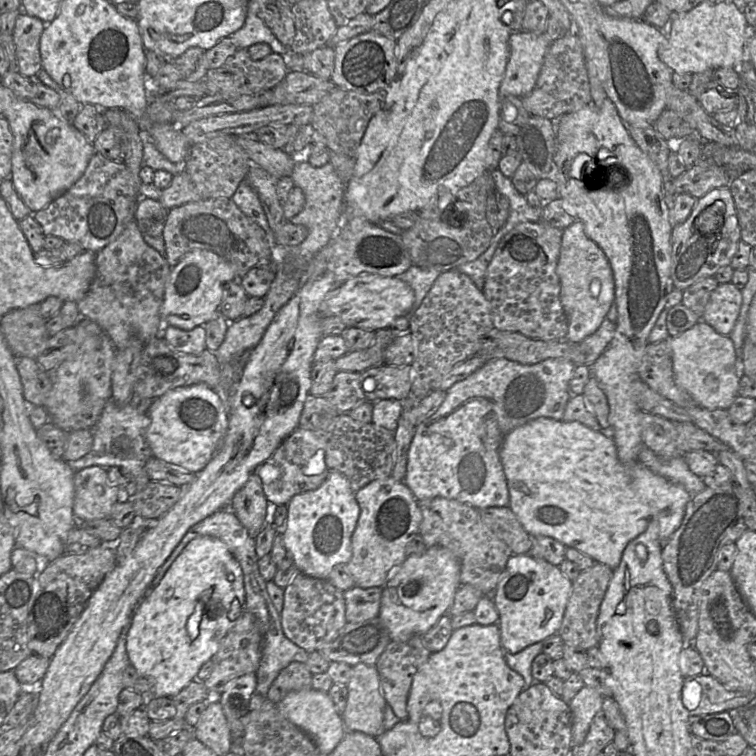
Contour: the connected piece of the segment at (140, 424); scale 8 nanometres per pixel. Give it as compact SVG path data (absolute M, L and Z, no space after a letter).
M110 398L99 421L92 429L94 436L92 449L78 460L67 461L68 465L74 472L90 466L99 466L104 469L113 466L123 468L136 483L137 489L144 489L151 481L146 473L145 465L151 457L154 457L145 436L150 422L148 414L138 412L131 402L120 407Z

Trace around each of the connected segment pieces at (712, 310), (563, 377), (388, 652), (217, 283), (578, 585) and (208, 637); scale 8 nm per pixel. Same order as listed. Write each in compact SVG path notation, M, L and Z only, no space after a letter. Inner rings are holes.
M731 282L718 284L711 293L702 320L721 335L729 336L739 316L742 293Z
M506 358L487 361L467 378L446 391L438 410L418 425L408 451L407 471L403 483L418 502L435 497L457 500L476 509L509 506L509 490L500 448L505 436L518 426L539 417L562 420L571 398L570 381L576 364L564 358L548 358L524 365Z
M413 636L406 642L391 641L375 664L385 701L400 720L407 718L413 678L430 654L422 636Z
M206 250L187 253L171 268L165 284L160 307L163 326L173 326L182 330L204 326L219 310L224 290L234 280L237 280L235 267L224 258Z
M596 562L591 568L580 571L579 576L572 582L571 595L558 631L564 644L583 650L598 646L597 618L612 576L613 570L609 566Z
M210 536L190 541L160 583L148 591L131 617L126 651L137 673L151 682L150 696L147 697L174 697L196 678L202 665L217 653L221 641L234 625L228 618L234 600L244 609L243 572L228 546ZM209 588L212 594L204 602L199 635L191 639L186 628L187 620L201 594Z

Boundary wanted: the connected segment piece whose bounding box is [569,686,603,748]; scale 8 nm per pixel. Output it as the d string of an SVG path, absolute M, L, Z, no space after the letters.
M584 686L570 701L572 714L571 748L583 743L592 720L602 711L603 696L594 688Z

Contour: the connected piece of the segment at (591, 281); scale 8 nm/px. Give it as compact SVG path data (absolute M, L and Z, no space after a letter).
M575 221L563 230L556 273L560 283L560 301L568 323L566 339L580 343L600 327L615 300L615 283L609 261L602 249L586 235L581 221Z

